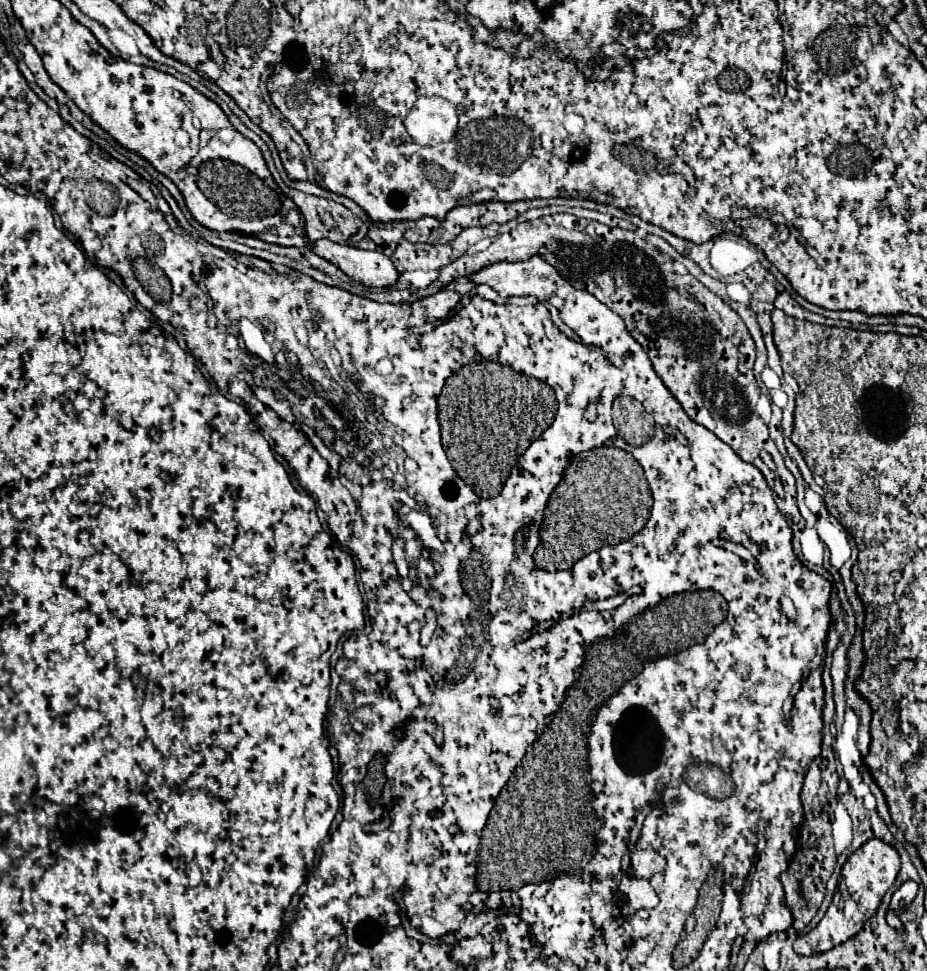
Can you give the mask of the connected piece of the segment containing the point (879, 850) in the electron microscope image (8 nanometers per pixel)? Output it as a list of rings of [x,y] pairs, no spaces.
[[[869,839],[863,847],[859,847],[843,865],[841,879],[845,887],[849,887],[849,899],[843,901],[841,893],[835,895],[833,903],[829,905],[825,917],[819,921],[815,929],[811,929],[807,935],[799,935],[793,943],[793,949],[797,955],[819,955],[823,951],[833,949],[835,945],[845,943],[849,937],[857,935],[863,925],[875,915],[883,895],[887,889],[895,883],[895,877],[899,873],[899,855],[897,851],[883,843],[881,839]]]

